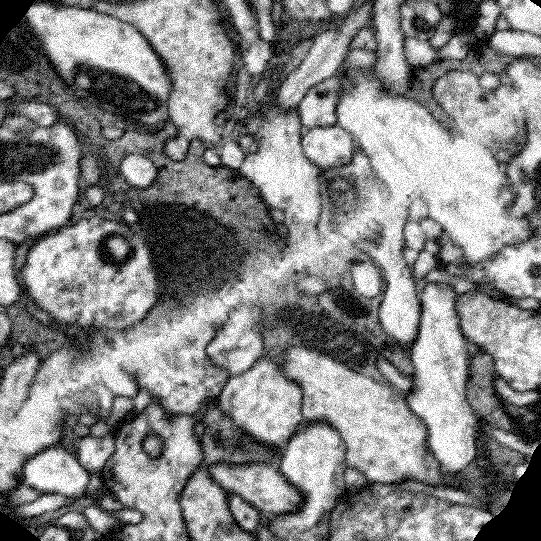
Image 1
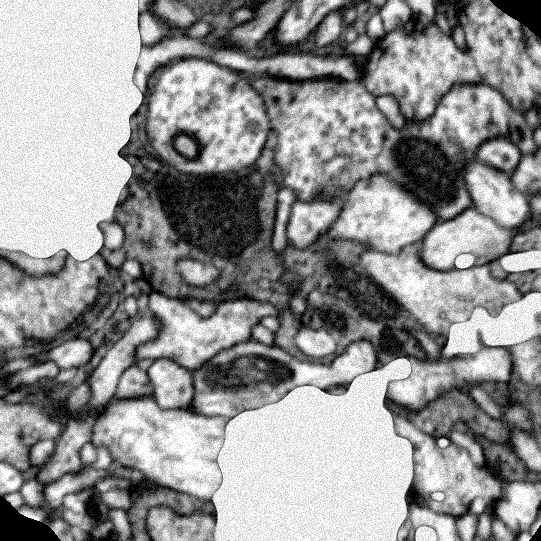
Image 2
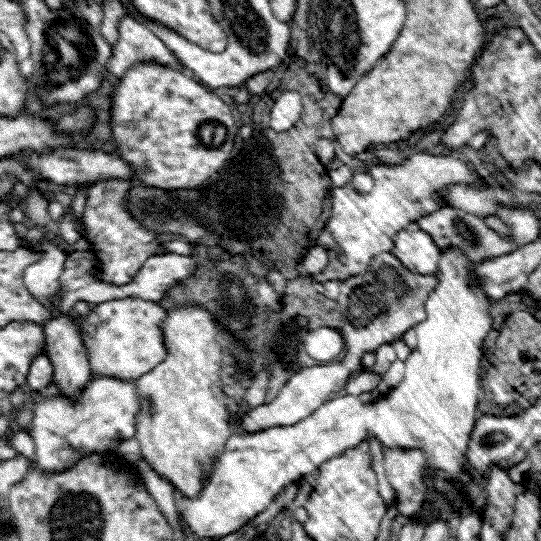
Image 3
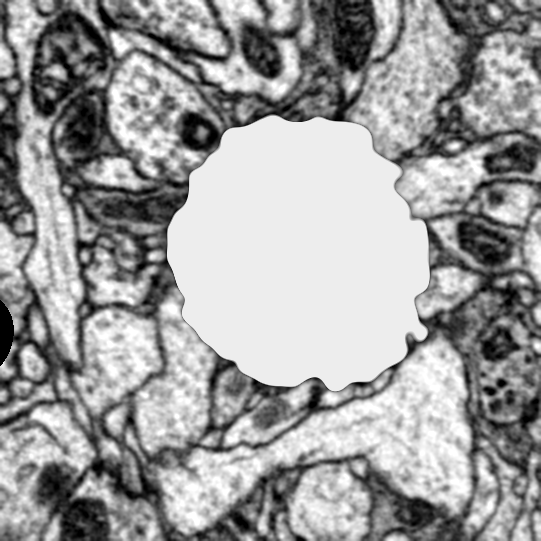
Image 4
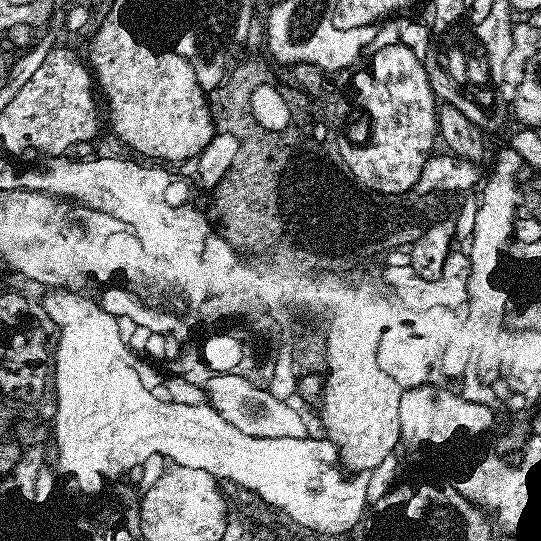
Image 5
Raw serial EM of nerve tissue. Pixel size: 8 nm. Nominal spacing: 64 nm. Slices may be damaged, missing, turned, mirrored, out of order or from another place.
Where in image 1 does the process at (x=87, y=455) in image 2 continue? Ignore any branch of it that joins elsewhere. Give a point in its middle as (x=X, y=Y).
(x=366, y=40)

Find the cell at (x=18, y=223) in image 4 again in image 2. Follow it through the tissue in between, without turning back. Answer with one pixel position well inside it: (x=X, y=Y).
(x=395, y=14)

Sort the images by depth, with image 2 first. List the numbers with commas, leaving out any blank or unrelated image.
2, 1, 3, 5, 4

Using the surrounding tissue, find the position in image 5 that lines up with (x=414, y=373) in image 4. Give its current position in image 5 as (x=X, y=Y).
(x=113, y=367)

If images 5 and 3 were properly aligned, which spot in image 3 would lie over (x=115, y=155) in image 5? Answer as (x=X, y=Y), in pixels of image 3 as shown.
(x=433, y=149)

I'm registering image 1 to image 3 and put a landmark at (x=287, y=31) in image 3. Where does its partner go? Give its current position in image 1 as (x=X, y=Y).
(x=71, y=128)

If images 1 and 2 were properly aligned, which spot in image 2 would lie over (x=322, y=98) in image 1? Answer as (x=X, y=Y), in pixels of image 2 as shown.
(x=123, y=398)

